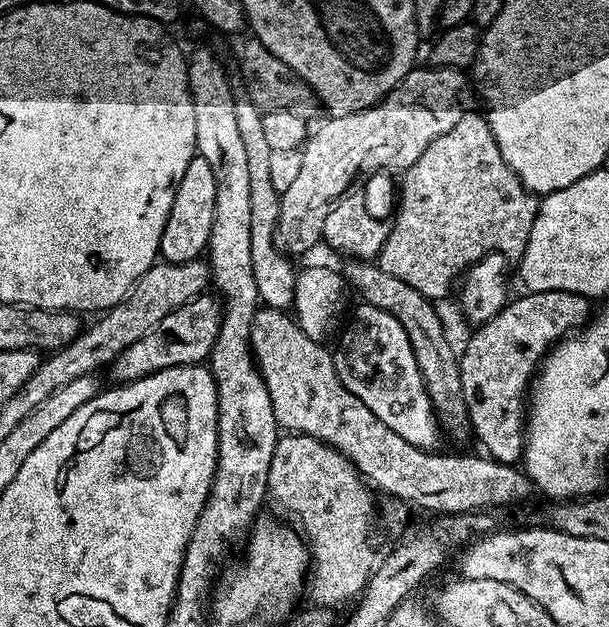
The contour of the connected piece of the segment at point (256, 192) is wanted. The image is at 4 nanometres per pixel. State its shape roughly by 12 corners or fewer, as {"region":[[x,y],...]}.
{"region":[[237,98],[250,172],[250,258],[261,304],[288,311],[297,268],[276,246],[262,112]]}

